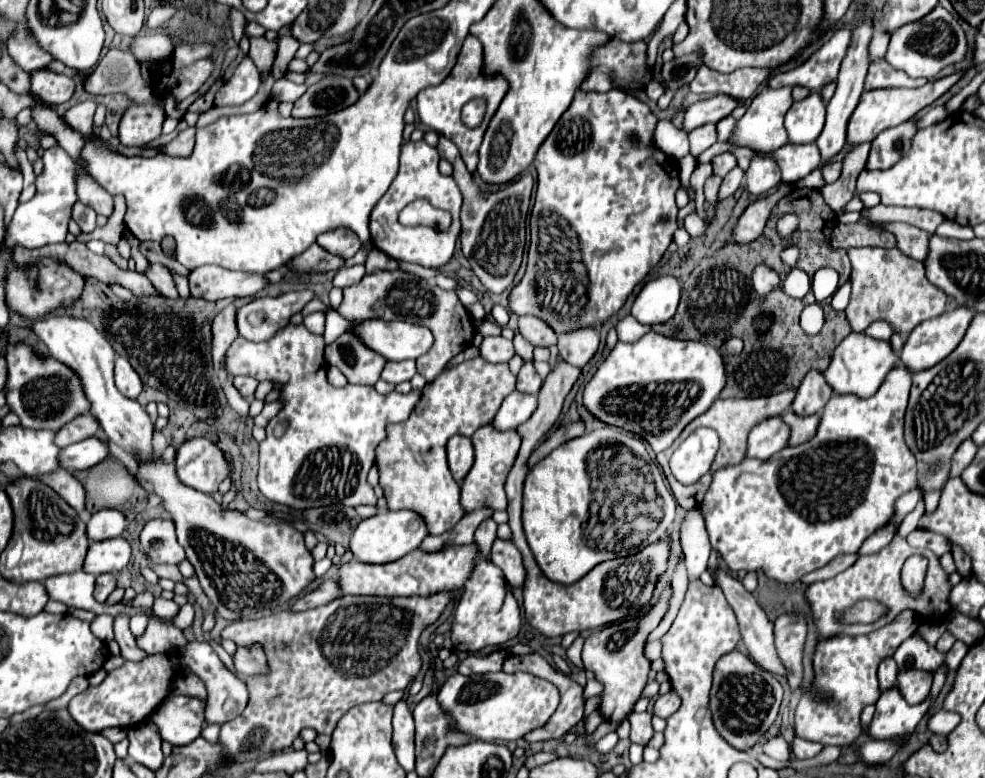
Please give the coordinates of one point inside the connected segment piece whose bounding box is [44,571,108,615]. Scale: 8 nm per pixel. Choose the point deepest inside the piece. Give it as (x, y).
(75, 590)

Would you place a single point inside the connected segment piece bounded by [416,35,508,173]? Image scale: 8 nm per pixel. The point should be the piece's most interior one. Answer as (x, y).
(440, 106)

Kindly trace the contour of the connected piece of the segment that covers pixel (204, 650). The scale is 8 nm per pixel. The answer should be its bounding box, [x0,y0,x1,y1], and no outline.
[182,641,248,723]

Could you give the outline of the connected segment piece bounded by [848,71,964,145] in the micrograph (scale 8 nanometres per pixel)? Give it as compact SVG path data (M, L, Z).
M964 71L948 75L948 77L942 77L942 79L936 79L936 81L928 81L924 87L918 87L918 89L876 89L876 91L864 91L862 97L860 97L860 105L856 107L856 111L852 113L852 119L848 123L848 143L850 145L860 145L860 143L872 141L886 127L900 125L900 123L912 119L920 109L928 107L940 95L944 95L962 75L964 75Z

